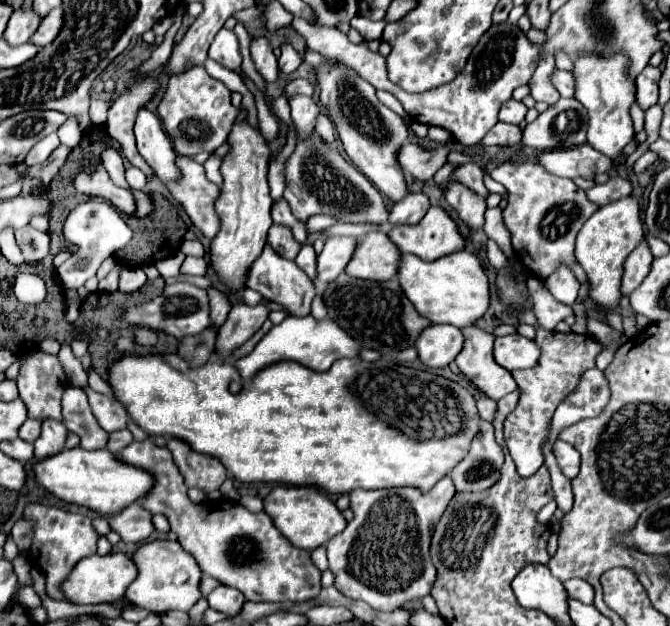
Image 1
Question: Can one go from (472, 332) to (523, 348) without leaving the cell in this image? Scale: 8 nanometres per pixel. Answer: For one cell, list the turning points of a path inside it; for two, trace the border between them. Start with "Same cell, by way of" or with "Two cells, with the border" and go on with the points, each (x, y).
Two cells, with the border (495, 336), (493, 342), (494, 359), (498, 365), (511, 372)

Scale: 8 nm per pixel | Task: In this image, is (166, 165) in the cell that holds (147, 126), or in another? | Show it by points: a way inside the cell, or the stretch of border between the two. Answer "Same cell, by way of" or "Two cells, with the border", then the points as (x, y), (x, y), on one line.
Same cell, by way of (148, 139)

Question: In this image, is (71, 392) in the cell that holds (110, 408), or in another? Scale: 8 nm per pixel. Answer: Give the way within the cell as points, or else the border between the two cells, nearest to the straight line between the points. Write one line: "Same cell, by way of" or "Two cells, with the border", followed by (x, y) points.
Two cells, with the border (85, 391), (94, 417), (98, 420), (100, 427), (109, 434)

